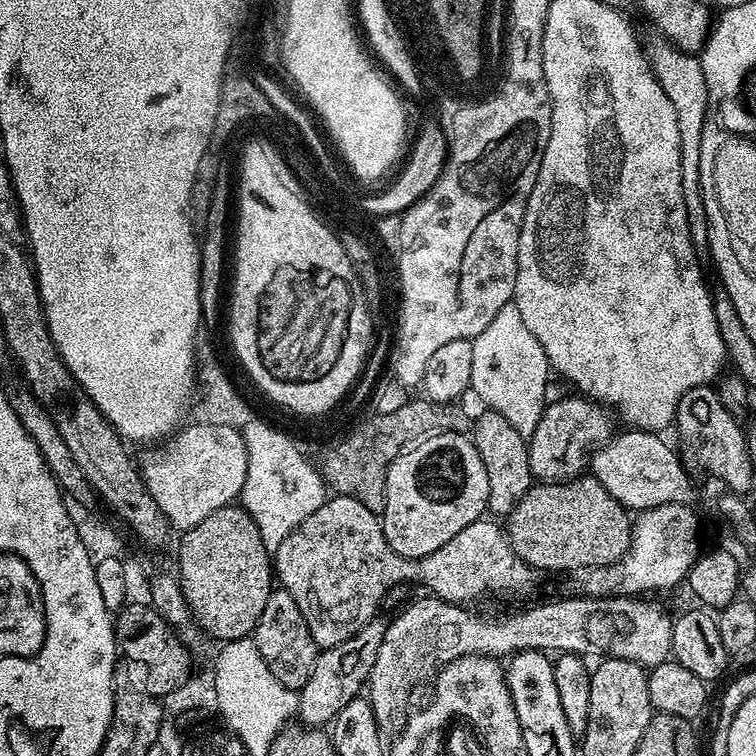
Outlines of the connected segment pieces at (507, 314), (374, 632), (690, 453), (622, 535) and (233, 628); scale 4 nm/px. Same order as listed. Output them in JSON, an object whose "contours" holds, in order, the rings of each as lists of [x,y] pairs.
{"contours":[[[[515,303],[502,306],[502,310],[494,314],[494,322],[490,322],[490,326],[476,336],[472,349],[471,391],[477,392],[491,411],[502,414],[502,418],[506,418],[506,422],[510,422],[520,436],[530,438],[546,407],[544,395],[548,392],[550,369],[538,338],[534,338],[526,322],[522,322],[522,314],[518,314]]],[[[387,619],[371,620],[362,626],[362,630],[358,630],[358,634],[346,638],[346,642],[317,651],[314,670],[310,670],[306,686],[298,690],[298,720],[301,725],[318,729],[331,725],[338,710],[342,710],[346,702],[357,699],[365,691],[374,658],[378,658],[378,650],[382,647],[382,638],[386,638],[388,626]]],[[[701,386],[694,390],[686,390],[686,394],[682,394],[676,407],[675,428],[680,435],[679,447],[682,449],[683,459],[693,469],[696,467],[709,472],[714,479],[725,484],[724,488],[729,493],[744,494],[751,486],[754,471],[747,454],[745,429],[741,421],[734,419],[730,410],[722,406],[720,393],[715,387]]],[[[584,474],[575,480],[533,483],[530,491],[518,502],[518,506],[514,506],[514,510],[508,513],[506,531],[512,548],[534,570],[545,568],[548,572],[575,574],[581,568],[606,566],[620,561],[630,546],[632,521],[629,509],[610,498],[602,482],[598,482],[591,474]]],[[[243,506],[219,508],[181,536],[184,537],[180,540],[180,553],[176,556],[176,564],[180,567],[178,579],[195,627],[213,636],[216,642],[251,637],[256,631],[258,618],[262,618],[266,598],[270,598],[274,590],[274,560],[269,548],[262,542],[262,534],[258,532],[252,515]]]]}

